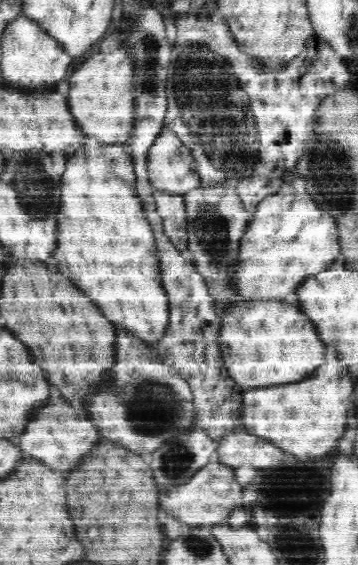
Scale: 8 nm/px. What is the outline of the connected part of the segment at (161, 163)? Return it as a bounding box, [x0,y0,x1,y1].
[147,127,202,195]

